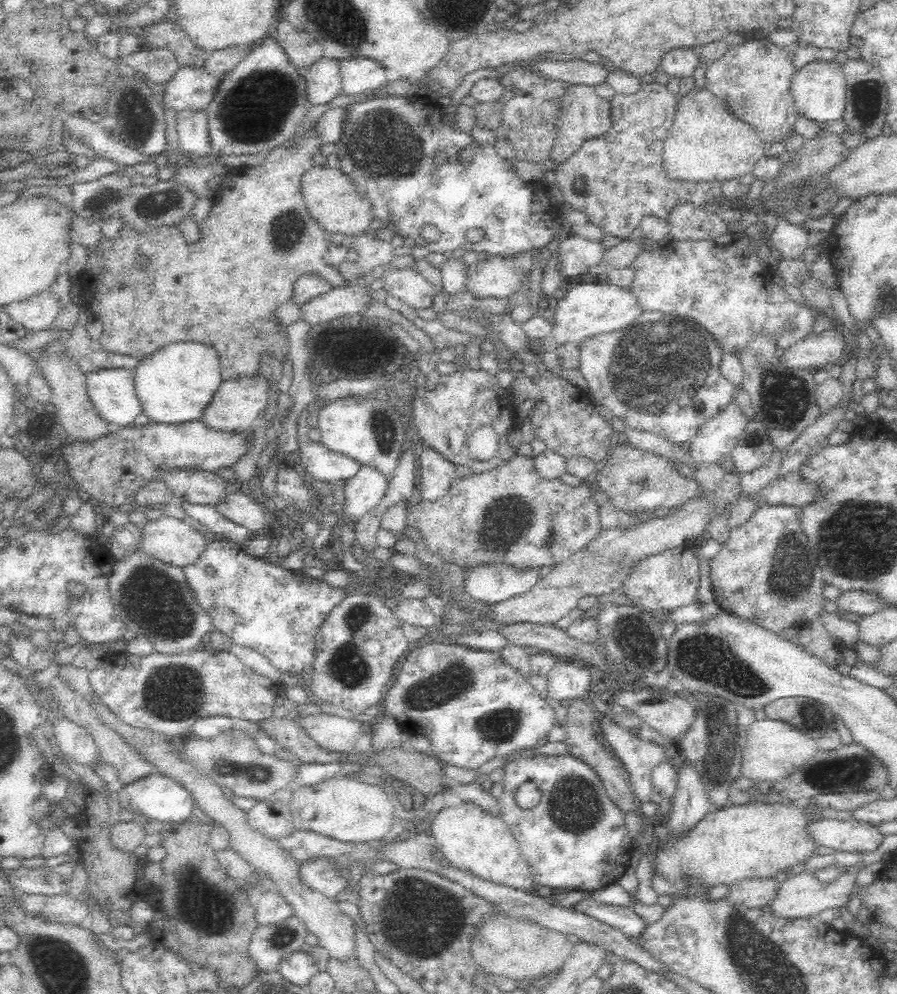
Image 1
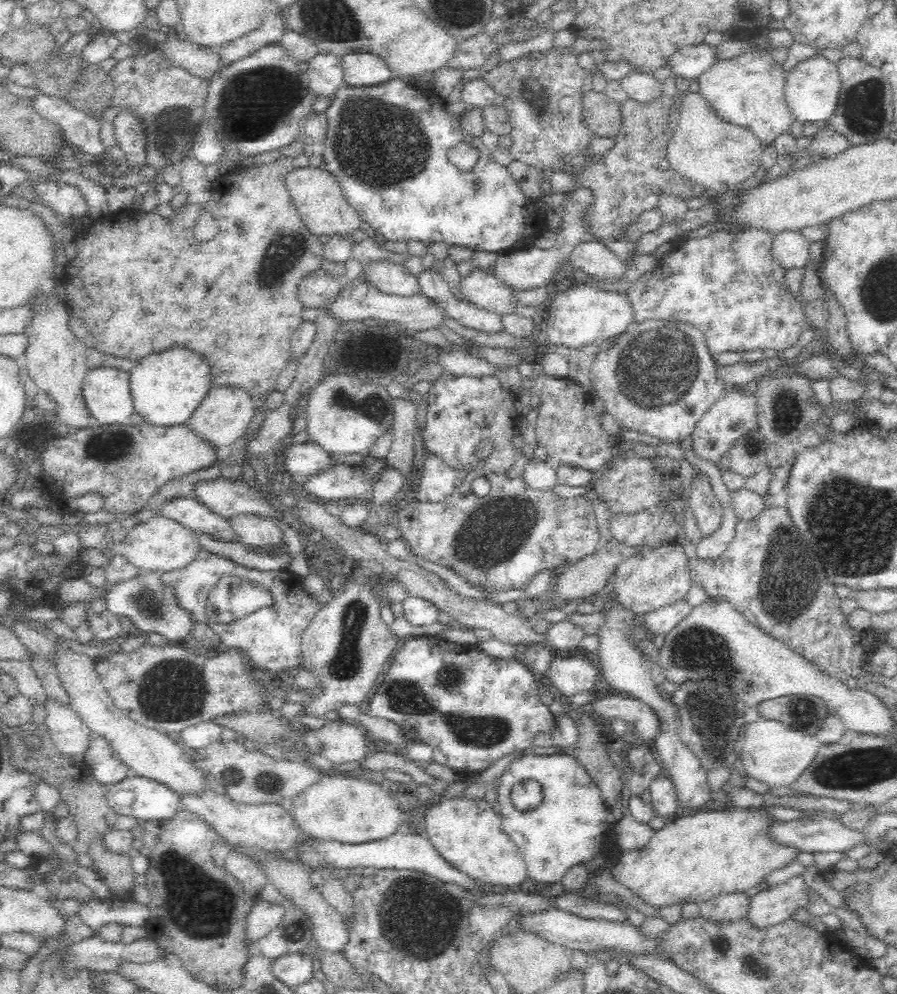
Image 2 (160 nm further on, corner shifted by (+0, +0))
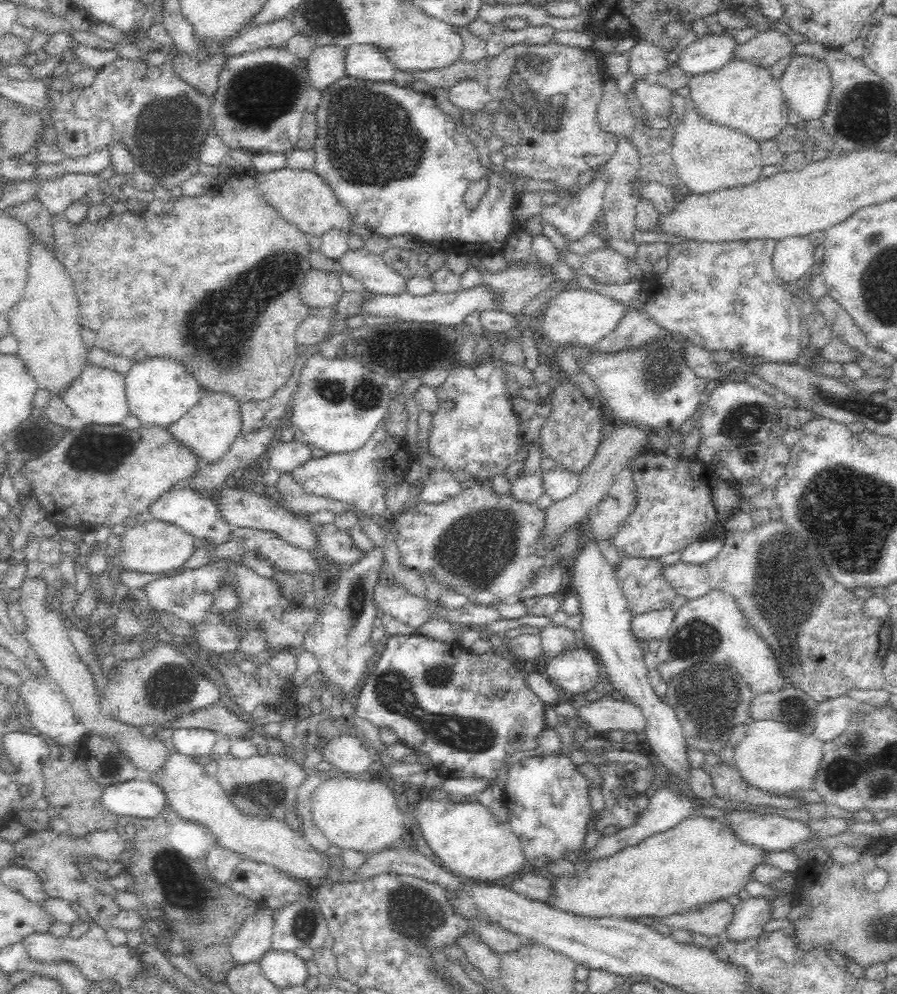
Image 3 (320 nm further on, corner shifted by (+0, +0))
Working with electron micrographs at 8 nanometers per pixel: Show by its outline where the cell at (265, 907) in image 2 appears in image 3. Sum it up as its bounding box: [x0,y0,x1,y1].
[231,904,276,964]

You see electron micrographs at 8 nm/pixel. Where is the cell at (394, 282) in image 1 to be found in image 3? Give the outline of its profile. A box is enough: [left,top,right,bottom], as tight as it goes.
[341,249,408,294]

